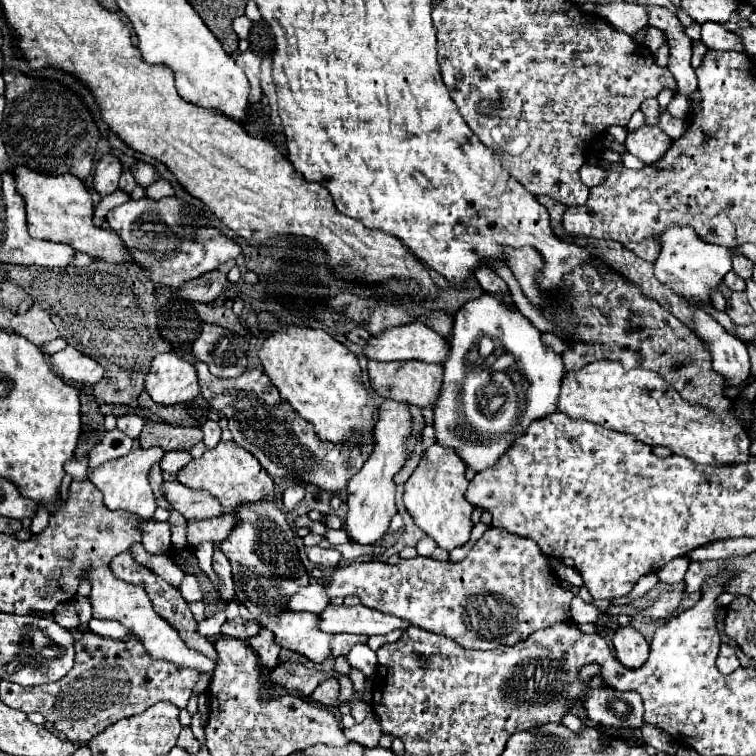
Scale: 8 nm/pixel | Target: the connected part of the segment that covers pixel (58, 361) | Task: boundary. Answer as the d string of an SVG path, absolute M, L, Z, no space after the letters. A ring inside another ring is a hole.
M66 346L64 350L56 352L50 356L50 362L54 366L54 370L66 378L66 380L74 380L74 382L84 382L84 384L96 384L102 374L104 368L94 362L92 358L80 354L76 348Z

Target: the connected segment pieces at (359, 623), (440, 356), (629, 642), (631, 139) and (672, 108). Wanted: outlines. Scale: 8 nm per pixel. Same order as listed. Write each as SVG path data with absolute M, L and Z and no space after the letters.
M332 604L320 614L322 622L320 622L320 628L326 630L326 632L350 632L350 634L366 634L366 636L372 636L372 634L390 634L394 630L408 630L410 628L410 622L402 622L402 618L394 618L392 614L382 614L378 610L370 610L362 604L358 606L340 606L340 608L334 608Z
M408 324L370 338L364 354L380 362L422 360L430 364L442 364L446 354L450 354L450 342L428 326Z
M620 626L614 632L612 644L616 648L616 658L626 668L640 668L648 658L648 642L646 638L634 630L632 626Z
M642 126L634 132L626 132L624 148L646 164L656 162L670 148L670 136L658 126Z
M674 96L668 104L668 112L674 116L674 118L686 118L688 116L688 98L680 98L680 96Z

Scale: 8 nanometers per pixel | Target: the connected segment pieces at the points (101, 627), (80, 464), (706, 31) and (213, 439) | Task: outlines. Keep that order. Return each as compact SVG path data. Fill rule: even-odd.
M92 618L88 622L88 628L100 636L108 636L108 638L126 638L130 632L120 624L120 622L110 622L110 620L96 620Z
M72 460L68 466L66 466L66 474L70 474L74 480L86 480L88 478L88 460Z
M716 22L702 24L702 42L712 50L740 50L740 52L744 52L740 40L730 30L726 30L722 24L716 24Z
M206 420L204 426L202 426L202 432L204 432L204 444L208 448L214 448L218 442L220 442L220 426L218 422L212 422L212 420Z

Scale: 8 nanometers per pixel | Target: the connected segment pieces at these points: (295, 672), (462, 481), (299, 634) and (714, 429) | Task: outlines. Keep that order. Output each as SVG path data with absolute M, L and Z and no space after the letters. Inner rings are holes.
M282 662L280 666L276 666L276 670L270 674L270 680L286 690L292 692L300 692L302 696L310 696L314 692L314 688L326 680L326 678L338 678L342 684L342 690L354 690L354 684L350 680L348 674L338 674L334 670L330 672L322 672L322 670L312 670L300 662Z
M432 444L416 470L410 474L410 478L404 482L404 506L412 514L414 522L438 542L440 548L444 550L454 550L456 546L462 546L470 538L472 530L472 510L474 506L466 502L464 492L468 486L468 480L464 476L466 464L454 450L442 450L442 446Z
M242 603L239 604L239 614L244 620L254 620L260 626L270 628L282 648L300 652L316 664L332 654L332 640L336 634L318 630L318 614L286 610L280 614L280 620L274 622L271 616L253 617Z
M614 360L590 362L590 366L566 372L560 386L558 412L634 434L648 446L668 446L674 454L686 456L696 464L736 464L746 462L750 456L750 438L742 424L738 424L734 412L716 416L706 406L686 402L658 374L636 368L626 372Z

